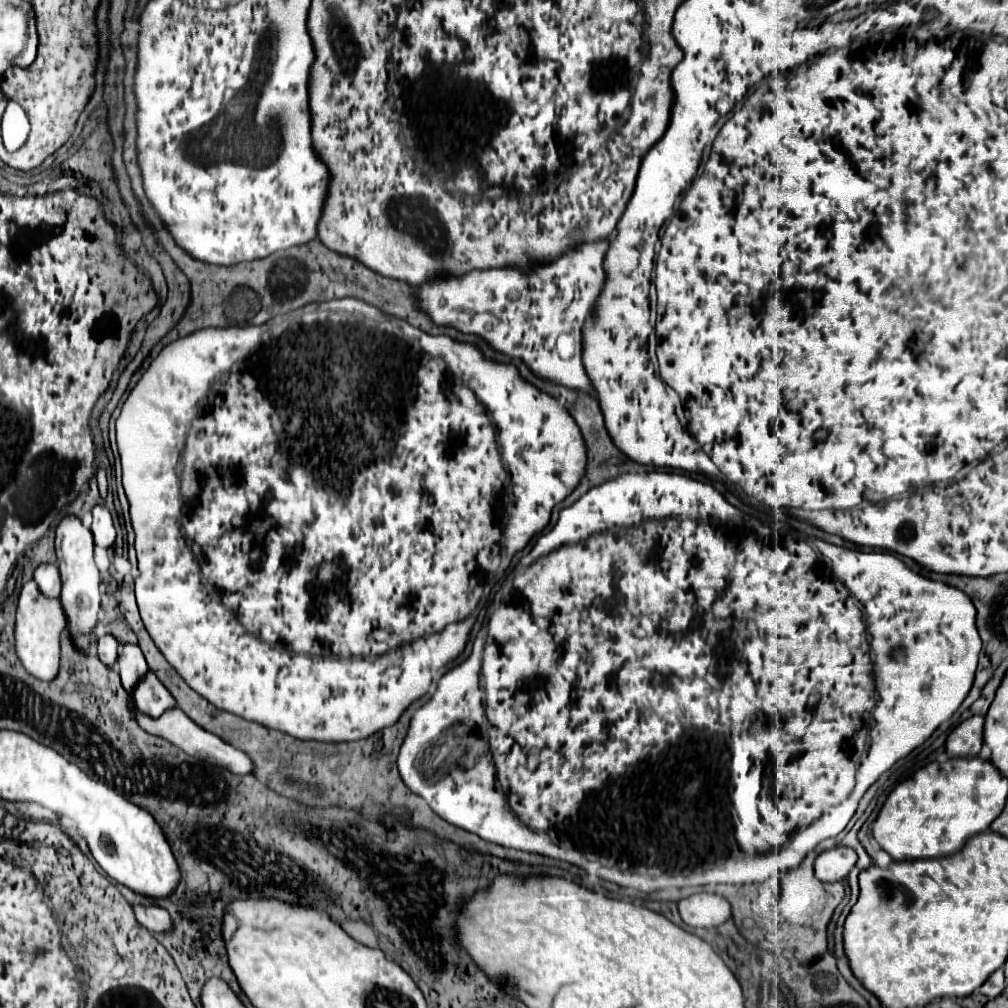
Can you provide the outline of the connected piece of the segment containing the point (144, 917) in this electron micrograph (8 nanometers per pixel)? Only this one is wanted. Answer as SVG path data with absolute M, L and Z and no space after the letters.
M133 905L133 911L135 911L135 919L151 933L167 931L171 927L169 913L157 905Z

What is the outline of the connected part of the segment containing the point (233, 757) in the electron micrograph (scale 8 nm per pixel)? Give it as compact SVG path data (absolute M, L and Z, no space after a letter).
M181 709L165 711L165 715L161 715L161 719L155 719L155 721L151 721L149 717L143 717L141 713L137 713L137 723L141 723L141 727L145 727L145 731L171 741L173 745L177 745L187 755L191 755L191 757L195 757L199 761L205 761L205 763L229 769L233 775L251 775L251 773L255 773L255 763L249 759L249 755L245 751L239 751L239 749L231 747L229 743L225 743L223 739L219 739L217 735L205 731L197 723L193 723Z

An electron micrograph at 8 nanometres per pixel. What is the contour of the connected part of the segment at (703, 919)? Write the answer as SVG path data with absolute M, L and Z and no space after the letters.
M695 893L679 901L679 915L689 927L715 929L731 917L729 903L713 893Z

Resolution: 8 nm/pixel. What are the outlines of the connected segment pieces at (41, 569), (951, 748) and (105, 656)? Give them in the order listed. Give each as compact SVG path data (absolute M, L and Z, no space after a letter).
M39 565L33 573L33 581L37 583L39 591L49 597L49 599L57 599L61 593L61 579L59 579L59 571L57 565Z
M971 717L951 731L947 737L949 757L977 757L983 745L983 717Z
M103 635L97 641L97 651L99 651L99 659L111 669L119 657L119 643L111 635Z

